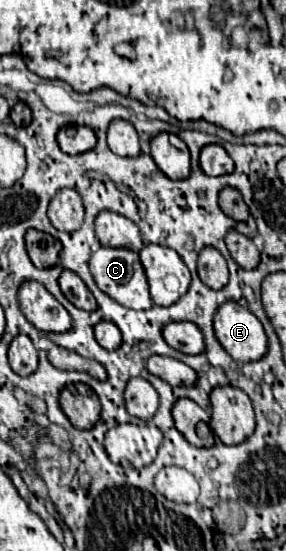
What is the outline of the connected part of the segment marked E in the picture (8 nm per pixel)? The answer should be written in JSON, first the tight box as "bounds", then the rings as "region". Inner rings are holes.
{"bounds":[214,301,268,361],"region":[[[226,301],[214,315],[214,335],[234,361],[258,361],[266,353],[268,337],[262,323],[240,303]]]}

